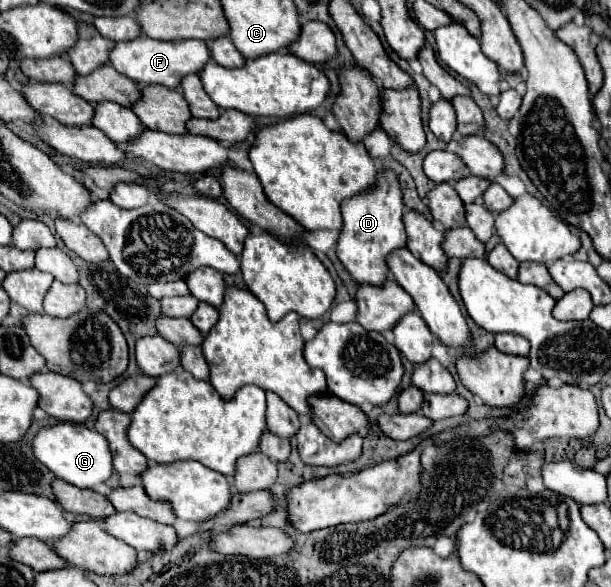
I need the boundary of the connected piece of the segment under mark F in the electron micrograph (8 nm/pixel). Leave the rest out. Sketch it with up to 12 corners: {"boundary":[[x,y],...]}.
{"boundary":[[203,40],[117,42],[119,74],[179,88],[211,60]]}

